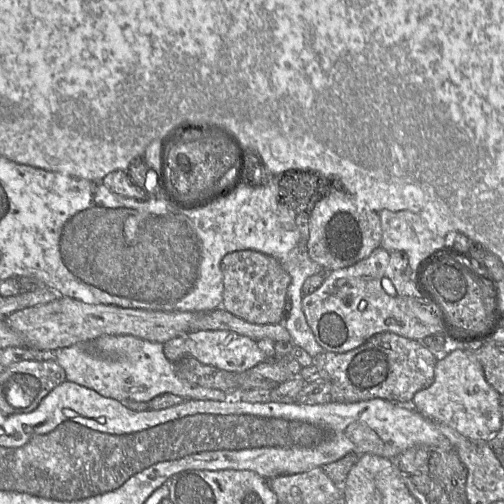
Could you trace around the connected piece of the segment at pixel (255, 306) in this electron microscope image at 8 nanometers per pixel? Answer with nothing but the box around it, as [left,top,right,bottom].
[220,250,291,324]

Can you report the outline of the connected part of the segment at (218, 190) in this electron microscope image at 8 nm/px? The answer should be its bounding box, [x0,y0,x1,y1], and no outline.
[162,127,242,206]

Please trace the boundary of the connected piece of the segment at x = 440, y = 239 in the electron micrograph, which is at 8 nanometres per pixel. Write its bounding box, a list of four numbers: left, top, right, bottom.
[378,210,452,273]

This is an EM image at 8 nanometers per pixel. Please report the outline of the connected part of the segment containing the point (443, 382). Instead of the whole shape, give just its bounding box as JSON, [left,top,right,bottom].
[411,349,502,441]

